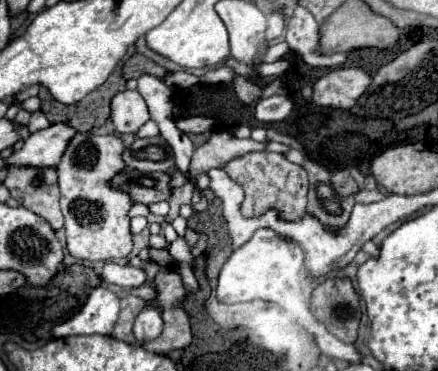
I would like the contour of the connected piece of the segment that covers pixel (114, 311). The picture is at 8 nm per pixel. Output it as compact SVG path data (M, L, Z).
M98 286L90 292L88 302L82 306L82 310L72 318L68 318L66 322L54 326L52 334L56 338L82 336L82 334L110 336L118 320L118 312L120 312L118 296L110 288Z

